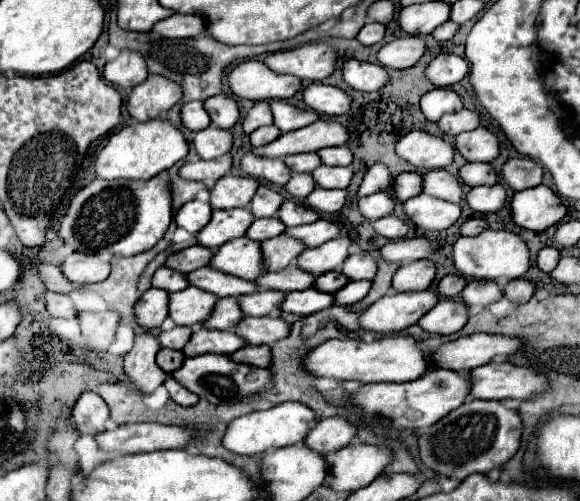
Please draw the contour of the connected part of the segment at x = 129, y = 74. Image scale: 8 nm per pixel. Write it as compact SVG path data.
M123 50L113 62L105 64L103 78L117 88L133 88L147 78L147 64L139 52Z

